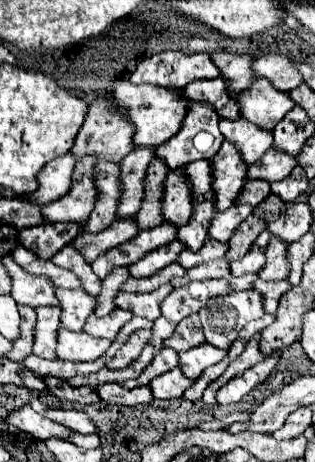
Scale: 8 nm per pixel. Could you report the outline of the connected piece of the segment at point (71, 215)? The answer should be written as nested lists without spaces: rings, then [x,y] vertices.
[[[86,157],[82,165],[76,165],[72,175],[70,191],[42,207],[44,223],[82,223],[86,221],[86,213],[94,207],[94,181],[90,181],[94,169],[94,161]]]

